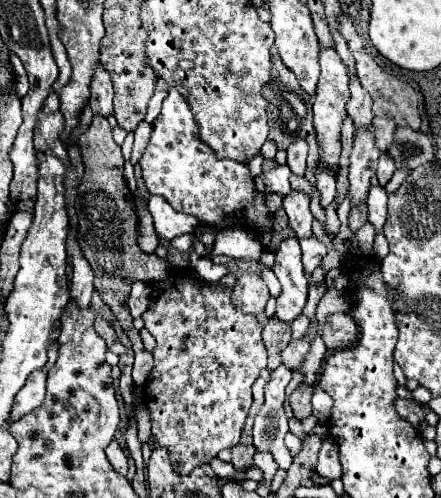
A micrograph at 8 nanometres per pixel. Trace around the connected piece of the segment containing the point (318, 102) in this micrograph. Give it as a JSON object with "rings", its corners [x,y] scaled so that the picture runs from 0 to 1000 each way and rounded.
{"rings":[[[726,92],[726,161],[721,161],[721,177],[712,189],[712,261],[717,261],[717,277],[730,293],[730,325],[739,337],[766,337],[766,317],[771,317],[771,249],[785,233],[785,205],[794,197],[794,181],[789,181],[789,141],[776,124],[776,116],[766,112],[762,96],[730,96]]]}

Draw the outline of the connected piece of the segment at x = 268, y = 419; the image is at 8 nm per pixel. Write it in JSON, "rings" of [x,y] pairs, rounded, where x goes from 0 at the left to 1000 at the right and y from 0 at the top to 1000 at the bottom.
{"rings":[[[635,731],[603,771],[603,807],[590,831],[576,843],[576,896],[580,904],[612,904],[635,940],[653,940],[662,932],[662,916],[644,892],[644,876],[653,867],[653,839],[644,831],[644,787],[662,763],[662,743],[649,731]]]}

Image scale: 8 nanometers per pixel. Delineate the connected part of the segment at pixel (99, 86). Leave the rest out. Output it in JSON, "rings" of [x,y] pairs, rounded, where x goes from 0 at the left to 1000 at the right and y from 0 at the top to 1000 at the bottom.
{"rings":[[[231,124],[218,129],[209,169],[204,169],[204,213],[218,233],[249,233],[254,229],[254,149],[231,133]]]}

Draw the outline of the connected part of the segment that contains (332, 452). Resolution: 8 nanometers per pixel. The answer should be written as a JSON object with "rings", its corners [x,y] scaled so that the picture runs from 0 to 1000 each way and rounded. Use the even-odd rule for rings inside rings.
{"rings":[[[735,884],[726,912],[721,912],[721,932],[717,932],[717,948],[744,964],[762,964],[776,960],[776,936],[766,924],[766,908],[762,908],[762,888],[753,884]]]}

